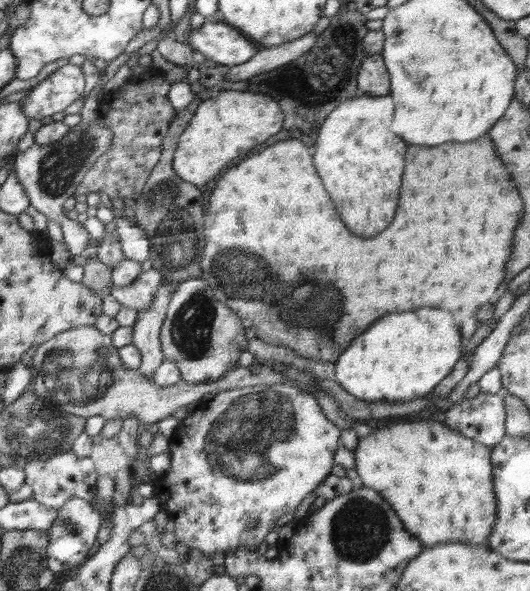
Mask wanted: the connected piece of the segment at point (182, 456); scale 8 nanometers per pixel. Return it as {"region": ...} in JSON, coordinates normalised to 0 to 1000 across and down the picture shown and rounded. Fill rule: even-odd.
{"region":[[[542,646],[483,650],[481,653],[426,660],[398,668],[389,673],[389,680],[391,684],[381,680],[360,702],[342,711],[334,728],[319,743],[321,790],[308,805],[300,805],[294,819],[289,819],[291,838],[287,841],[300,848],[302,863],[315,866],[321,883],[326,885],[326,902],[332,904],[338,919],[374,927],[394,942],[402,941],[406,934],[443,936],[447,929],[462,926],[477,932],[519,893],[519,883],[526,873],[553,866],[572,849],[572,843],[617,809],[617,802],[625,799],[625,788],[630,788],[628,768],[632,768],[636,748],[640,748],[640,724],[613,704],[602,675],[585,665],[570,663],[560,653]],[[474,880],[483,880],[483,890],[470,892]]]}

